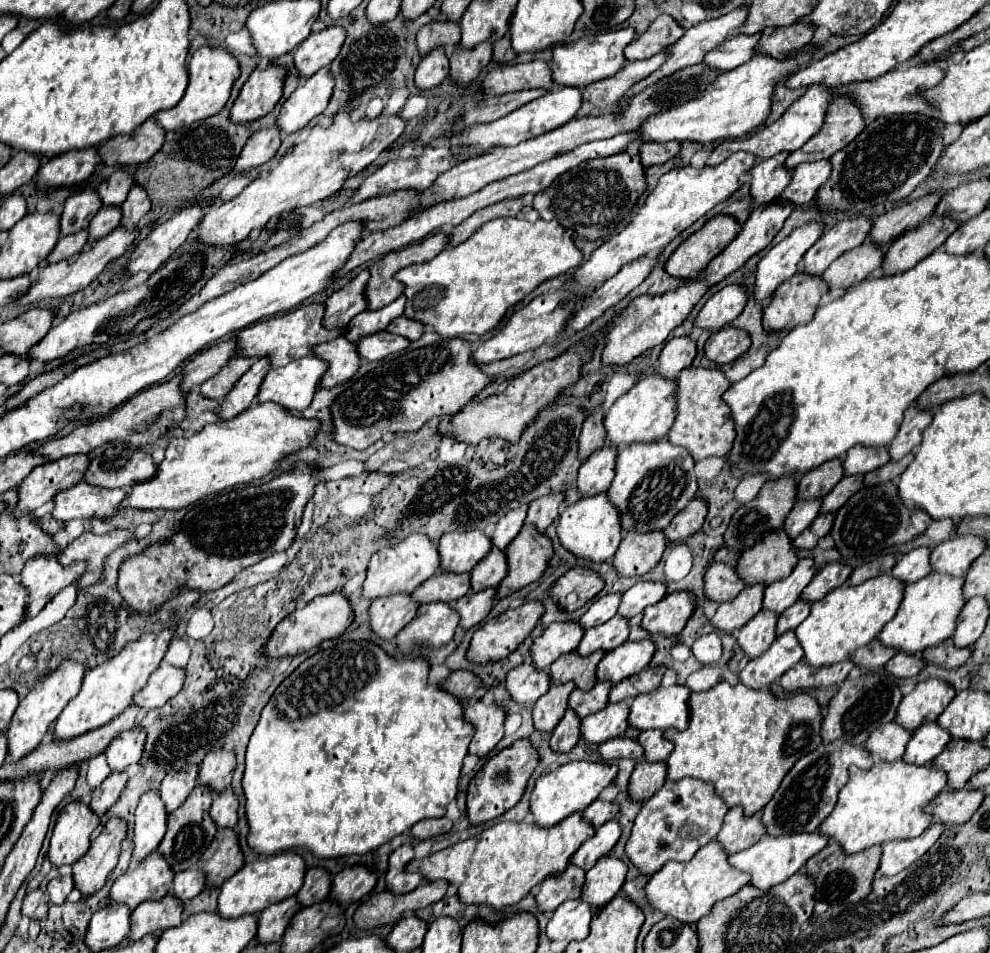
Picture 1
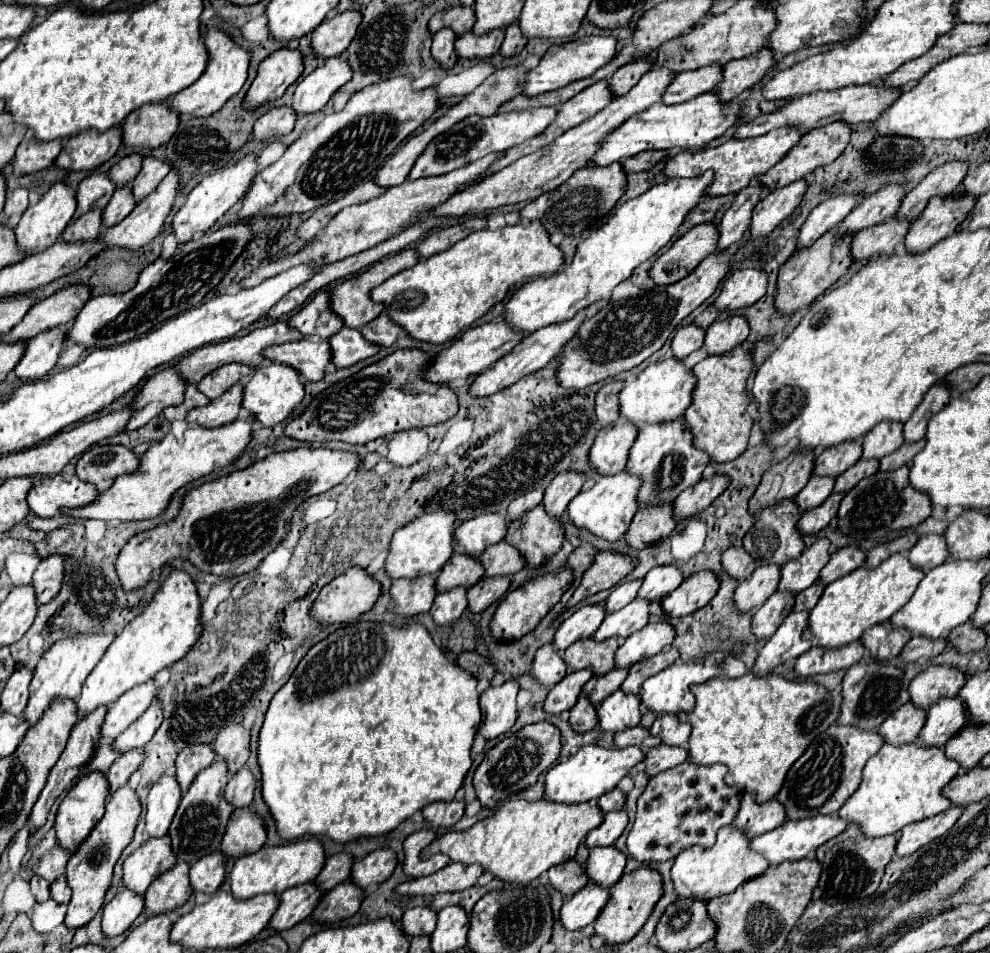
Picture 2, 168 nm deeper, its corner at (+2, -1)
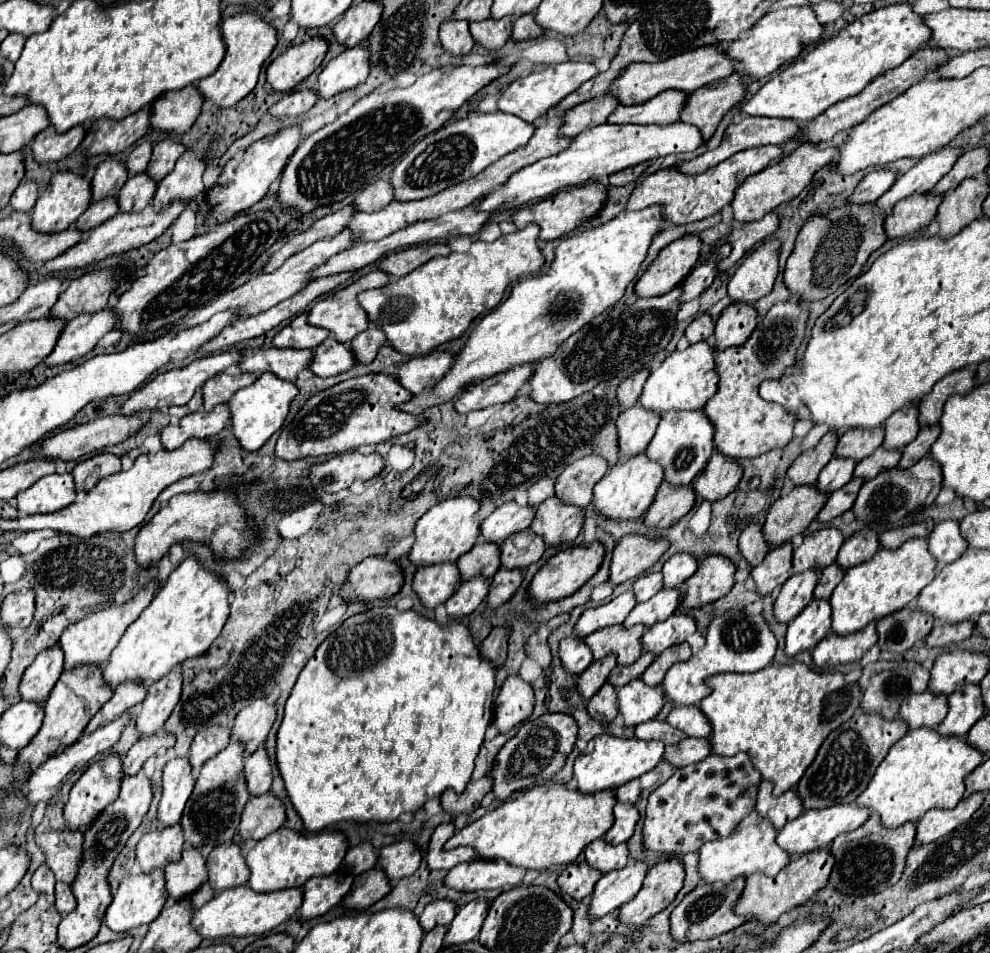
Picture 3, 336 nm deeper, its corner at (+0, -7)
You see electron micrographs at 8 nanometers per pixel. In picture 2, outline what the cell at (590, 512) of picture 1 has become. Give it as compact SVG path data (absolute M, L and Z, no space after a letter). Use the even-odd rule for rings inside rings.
M618 472L614 476L600 476L596 484L588 490L582 490L568 506L568 516L578 528L586 528L592 534L604 540L618 540L630 526L636 510L638 510L638 476L630 476L630 472Z

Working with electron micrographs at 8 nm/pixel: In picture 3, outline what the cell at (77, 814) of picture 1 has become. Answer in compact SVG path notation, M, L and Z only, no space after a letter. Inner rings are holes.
M110 754L106 758L102 758L100 762L94 762L86 768L86 772L78 778L78 782L72 786L70 790L70 798L64 806L64 818L66 818L66 826L70 830L82 830L82 828L88 828L96 818L98 814L108 806L112 804L116 798L118 798L118 790L120 790L120 782L122 782L124 774L122 774L122 762L120 762L120 756L116 754Z

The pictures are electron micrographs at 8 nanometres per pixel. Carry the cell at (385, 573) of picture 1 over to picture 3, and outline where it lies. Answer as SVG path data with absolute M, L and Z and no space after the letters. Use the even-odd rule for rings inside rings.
M462 496L462 498L444 500L434 508L430 508L414 526L416 542L412 544L412 550L408 554L410 564L414 568L424 568L438 562L456 562L464 552L472 550L476 542L476 534L480 532L480 522L474 520L478 506L480 504L474 498Z

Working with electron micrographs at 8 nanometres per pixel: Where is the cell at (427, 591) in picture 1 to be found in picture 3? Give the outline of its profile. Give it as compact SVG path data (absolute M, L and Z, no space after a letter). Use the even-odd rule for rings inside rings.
M476 542L470 552L462 554L456 560L456 566L460 570L460 580L466 582L476 576L492 578L500 568L498 554L500 554L498 546L488 546L486 542Z

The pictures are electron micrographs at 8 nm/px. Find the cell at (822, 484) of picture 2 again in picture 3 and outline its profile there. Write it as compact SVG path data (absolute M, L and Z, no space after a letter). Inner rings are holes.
M832 458L820 472L818 480L816 480L816 490L820 490L820 494L830 494L838 488L842 488L844 484L848 484L852 480L852 470L854 470L856 462L854 460L840 460L840 458Z

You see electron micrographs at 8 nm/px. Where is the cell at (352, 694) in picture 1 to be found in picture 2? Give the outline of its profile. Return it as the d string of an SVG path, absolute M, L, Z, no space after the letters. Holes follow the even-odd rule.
M358 620L352 624L344 624L342 628L334 630L330 636L314 644L296 666L290 680L274 694L266 712L264 726L260 730L258 764L262 768L262 794L276 820L280 836L286 840L296 840L304 836L330 836L336 842L348 842L360 836L380 836L394 830L400 822L404 822L416 810L422 810L430 802L452 800L472 766L470 748L482 722L482 712L478 704L480 694L476 690L476 684L478 680L470 676L470 672L462 672L462 668L458 668L454 660L446 656L446 650L434 644L428 630L412 620L406 626Z

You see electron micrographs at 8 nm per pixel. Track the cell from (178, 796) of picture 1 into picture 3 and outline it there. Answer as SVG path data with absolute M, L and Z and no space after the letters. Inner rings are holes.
M212 726L204 732L200 732L190 748L190 764L192 770L200 770L204 762L214 758L218 752L222 752L230 744L230 728L228 726Z

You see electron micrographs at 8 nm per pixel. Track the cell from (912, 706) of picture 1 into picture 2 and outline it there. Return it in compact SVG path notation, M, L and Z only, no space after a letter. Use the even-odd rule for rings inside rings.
M928 666L910 684L912 702L928 710L936 700L944 696L956 696L966 684L966 674L956 666Z

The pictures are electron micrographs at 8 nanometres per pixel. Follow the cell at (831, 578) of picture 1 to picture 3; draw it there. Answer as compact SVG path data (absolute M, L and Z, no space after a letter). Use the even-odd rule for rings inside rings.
M862 530L842 544L836 564L842 570L848 570L852 566L858 566L860 562L868 562L878 552L878 548L878 536L872 530Z

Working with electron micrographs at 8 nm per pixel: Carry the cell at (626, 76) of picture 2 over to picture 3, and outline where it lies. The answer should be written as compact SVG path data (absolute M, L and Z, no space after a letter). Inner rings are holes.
M606 92L600 98L592 98L588 102L582 102L580 106L574 106L572 110L566 110L562 134L578 136L586 128L604 124L608 120L608 116L616 110L616 106L620 106L618 98L614 98L614 94L610 94L610 92Z

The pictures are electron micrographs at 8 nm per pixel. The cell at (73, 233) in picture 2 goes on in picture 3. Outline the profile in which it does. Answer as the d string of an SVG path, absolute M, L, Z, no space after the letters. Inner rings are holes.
M106 198L106 200L100 200L100 202L92 202L90 208L78 218L76 228L80 232L88 232L88 230L104 224L106 220L110 220L116 212L118 212L116 198Z

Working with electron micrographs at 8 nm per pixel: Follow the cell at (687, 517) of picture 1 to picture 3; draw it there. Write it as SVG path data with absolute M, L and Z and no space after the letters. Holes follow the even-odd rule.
M714 450L708 466L692 480L692 490L696 492L698 500L716 502L734 492L740 478L742 466L738 462L728 462L726 458L720 458Z

